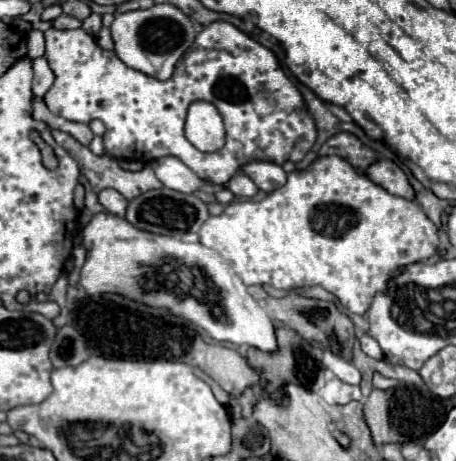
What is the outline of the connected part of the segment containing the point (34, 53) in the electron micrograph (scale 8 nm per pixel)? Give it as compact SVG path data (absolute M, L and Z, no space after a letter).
M31 30L27 34L27 56L31 60L43 56L45 52L45 38L43 38L43 32L41 30Z

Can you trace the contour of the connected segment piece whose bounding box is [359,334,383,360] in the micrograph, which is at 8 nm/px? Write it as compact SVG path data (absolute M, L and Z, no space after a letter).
M363 334L359 340L361 340L361 350L363 350L367 356L371 356L371 358L375 358L375 360L383 360L383 352L381 352L379 344L377 344L371 336Z

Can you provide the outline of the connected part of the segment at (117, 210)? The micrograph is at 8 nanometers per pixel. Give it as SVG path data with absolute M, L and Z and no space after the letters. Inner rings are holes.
M117 190L99 192L99 202L107 212L117 214L117 216L125 216L125 208L129 204L129 200L125 200L125 196L121 196Z

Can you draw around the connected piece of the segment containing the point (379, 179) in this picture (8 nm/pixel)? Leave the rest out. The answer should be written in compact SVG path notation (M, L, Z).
M377 160L375 164L371 164L365 174L379 186L383 186L387 192L407 198L407 200L415 200L415 190L409 184L407 174L393 162L393 160Z

